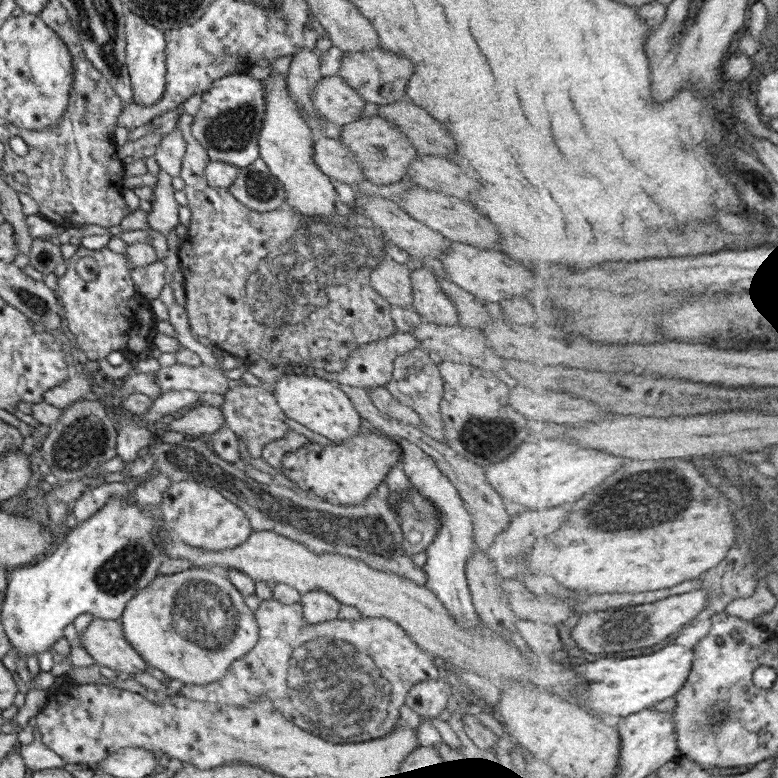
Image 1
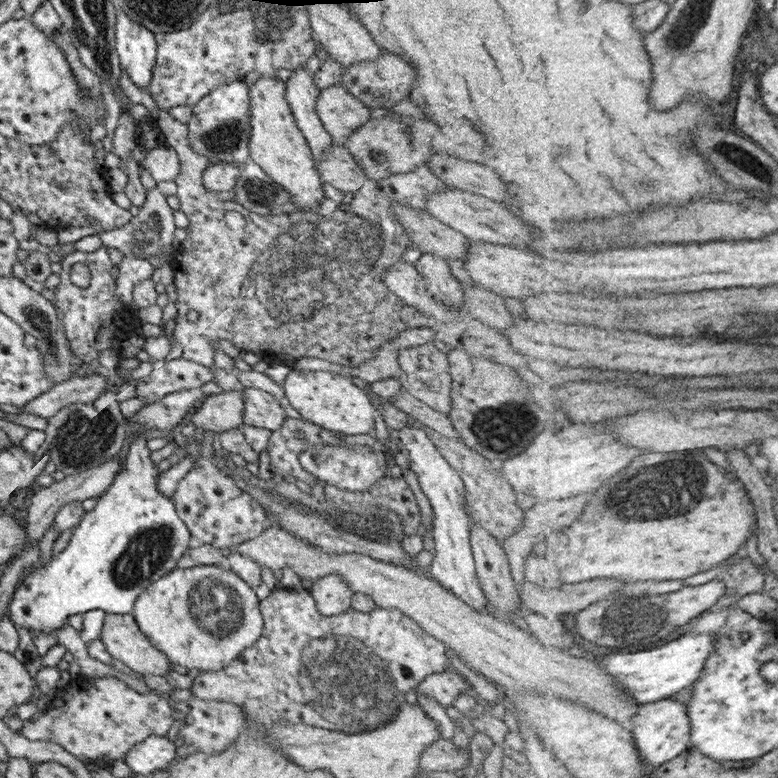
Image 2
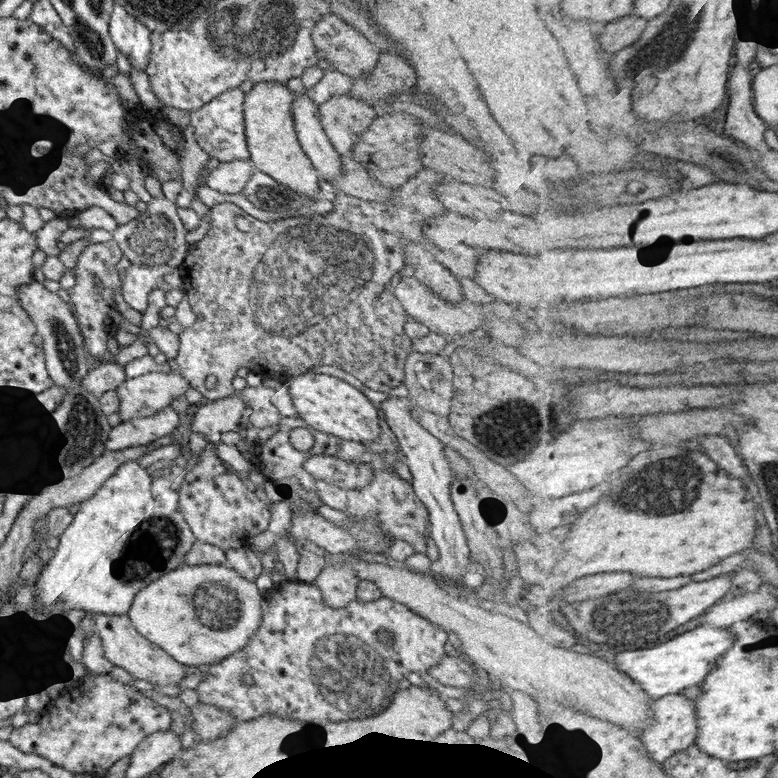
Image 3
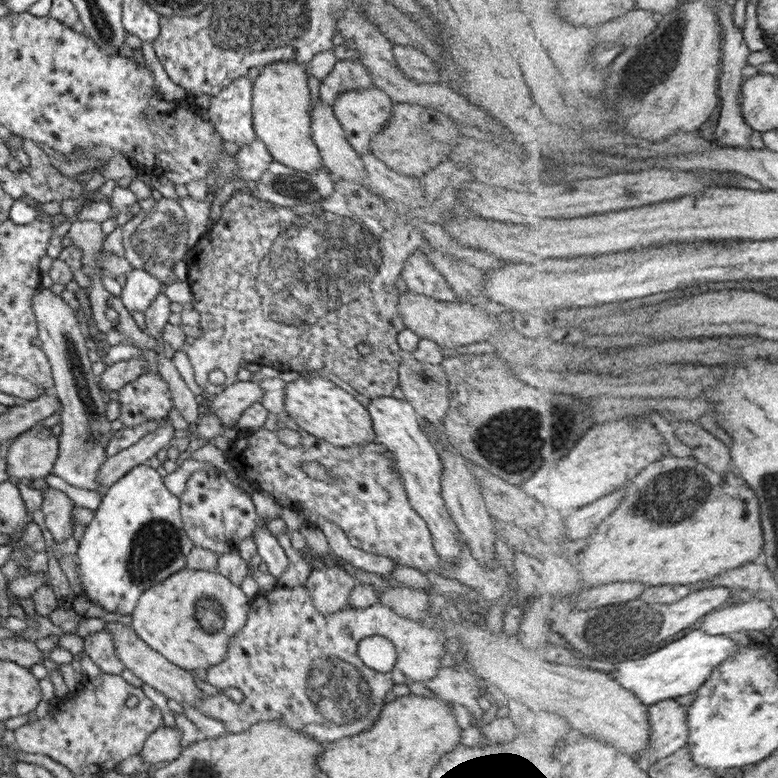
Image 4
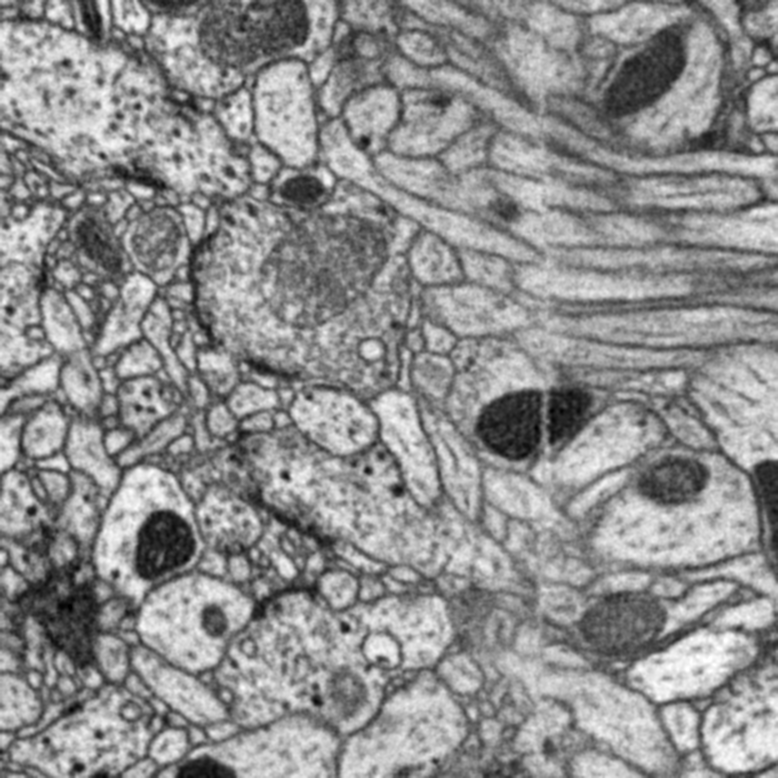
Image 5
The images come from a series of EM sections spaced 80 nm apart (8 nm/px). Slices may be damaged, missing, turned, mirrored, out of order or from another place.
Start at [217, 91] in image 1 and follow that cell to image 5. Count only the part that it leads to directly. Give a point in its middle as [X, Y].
[235, 112]

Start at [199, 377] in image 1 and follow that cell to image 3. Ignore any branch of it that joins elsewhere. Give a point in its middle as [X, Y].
[141, 397]

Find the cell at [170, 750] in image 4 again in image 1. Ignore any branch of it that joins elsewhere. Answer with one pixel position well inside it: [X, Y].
[127, 765]

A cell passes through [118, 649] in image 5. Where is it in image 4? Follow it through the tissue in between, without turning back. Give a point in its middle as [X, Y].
[98, 647]

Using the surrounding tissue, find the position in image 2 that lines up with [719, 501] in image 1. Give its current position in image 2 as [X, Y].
[727, 494]

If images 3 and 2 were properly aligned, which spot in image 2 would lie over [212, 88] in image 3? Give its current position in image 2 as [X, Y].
[214, 83]

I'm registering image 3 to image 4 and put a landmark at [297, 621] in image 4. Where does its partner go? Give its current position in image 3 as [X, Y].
[312, 610]

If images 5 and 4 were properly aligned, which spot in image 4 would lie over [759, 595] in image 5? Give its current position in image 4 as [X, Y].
[758, 602]

